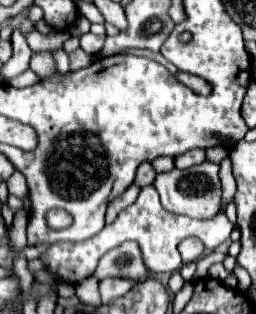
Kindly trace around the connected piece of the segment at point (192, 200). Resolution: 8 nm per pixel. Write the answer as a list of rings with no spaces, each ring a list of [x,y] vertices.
[[[203,162],[203,164],[191,166],[187,170],[173,168],[169,172],[157,174],[153,186],[157,188],[157,192],[161,196],[163,208],[167,208],[173,214],[185,214],[191,218],[213,218],[219,212],[219,204],[221,204],[219,164]]]

